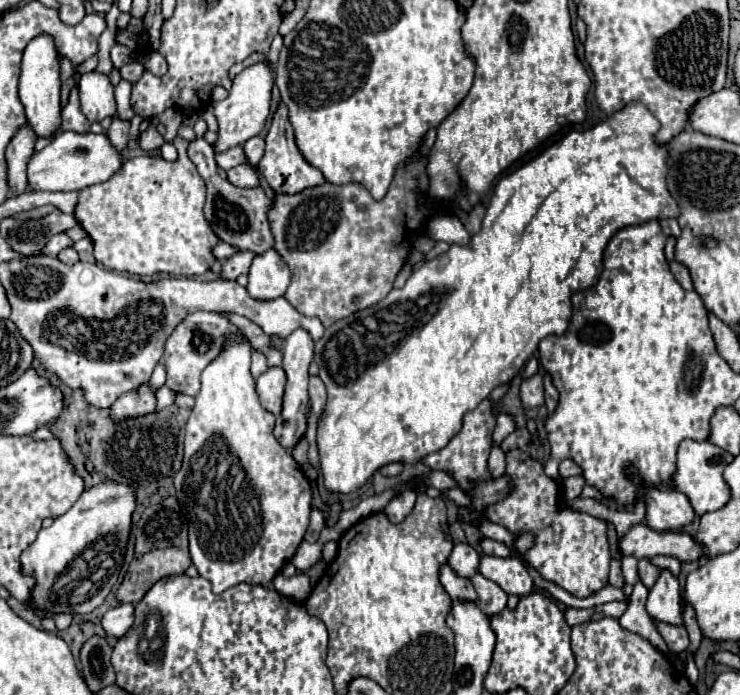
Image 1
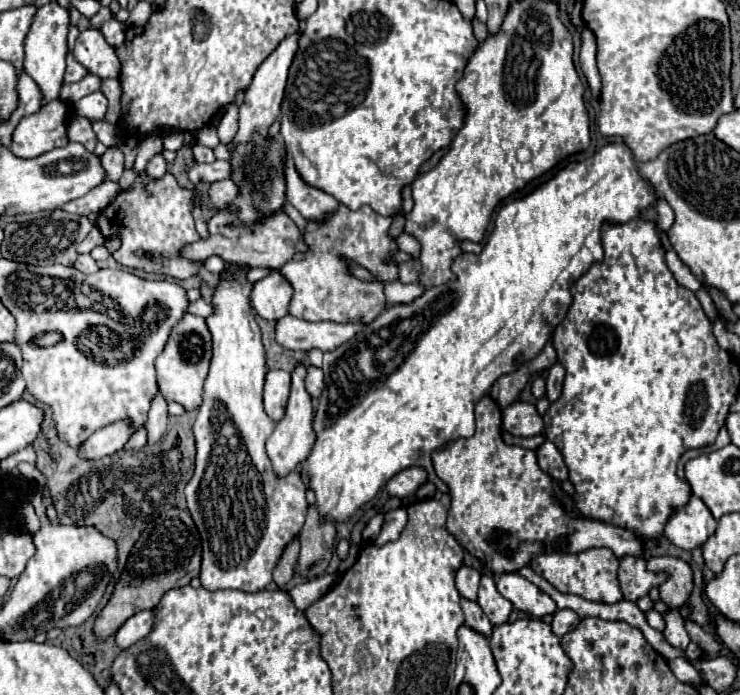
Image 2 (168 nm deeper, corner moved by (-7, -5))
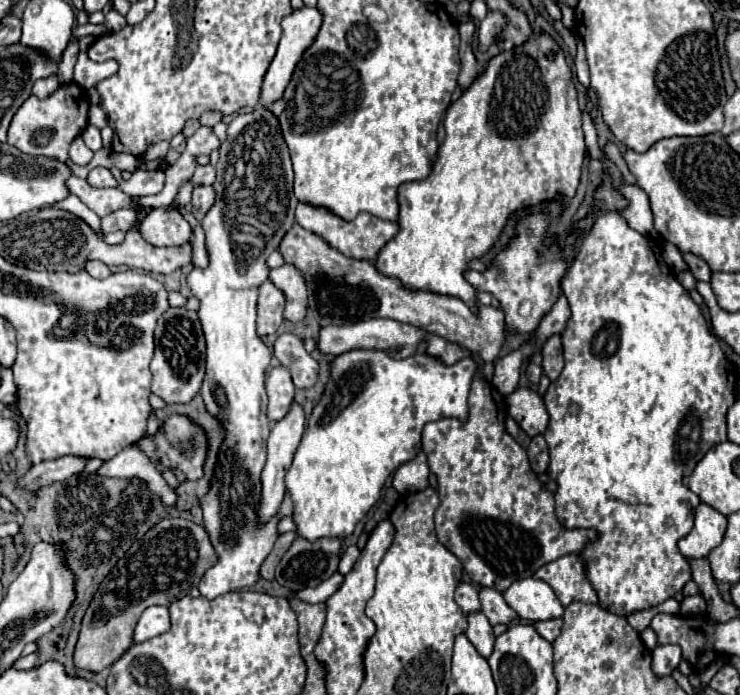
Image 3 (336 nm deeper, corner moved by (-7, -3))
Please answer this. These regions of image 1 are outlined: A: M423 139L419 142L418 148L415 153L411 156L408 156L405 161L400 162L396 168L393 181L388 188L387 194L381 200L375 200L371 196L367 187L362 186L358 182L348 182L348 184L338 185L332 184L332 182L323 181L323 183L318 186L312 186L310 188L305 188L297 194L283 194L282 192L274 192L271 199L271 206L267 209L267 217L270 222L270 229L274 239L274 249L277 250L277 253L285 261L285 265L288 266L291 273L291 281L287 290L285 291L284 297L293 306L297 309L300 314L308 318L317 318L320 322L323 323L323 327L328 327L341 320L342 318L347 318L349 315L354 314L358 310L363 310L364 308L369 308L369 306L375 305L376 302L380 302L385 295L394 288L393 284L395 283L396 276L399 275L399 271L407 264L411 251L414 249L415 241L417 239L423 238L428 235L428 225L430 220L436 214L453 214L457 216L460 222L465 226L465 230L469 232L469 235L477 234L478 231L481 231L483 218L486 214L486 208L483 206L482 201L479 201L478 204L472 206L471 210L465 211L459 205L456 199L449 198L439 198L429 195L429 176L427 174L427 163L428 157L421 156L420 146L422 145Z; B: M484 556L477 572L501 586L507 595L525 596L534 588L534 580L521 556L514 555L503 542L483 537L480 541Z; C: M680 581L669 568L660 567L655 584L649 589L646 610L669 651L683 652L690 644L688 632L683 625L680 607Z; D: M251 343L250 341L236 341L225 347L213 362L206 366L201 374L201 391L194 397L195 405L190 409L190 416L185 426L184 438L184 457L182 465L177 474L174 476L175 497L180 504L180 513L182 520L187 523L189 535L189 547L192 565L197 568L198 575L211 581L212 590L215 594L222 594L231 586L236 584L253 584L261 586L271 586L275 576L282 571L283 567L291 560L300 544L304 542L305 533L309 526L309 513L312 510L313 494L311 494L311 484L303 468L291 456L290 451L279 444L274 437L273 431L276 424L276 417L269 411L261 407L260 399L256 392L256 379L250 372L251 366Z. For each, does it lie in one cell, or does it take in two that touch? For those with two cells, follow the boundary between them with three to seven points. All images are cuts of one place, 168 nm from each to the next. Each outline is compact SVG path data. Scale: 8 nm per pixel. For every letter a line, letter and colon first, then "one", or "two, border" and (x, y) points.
A: one
B: two, border (512, 554), (507, 556), (485, 555)
C: two, border (652, 619), (667, 622), (682, 625)
D: one

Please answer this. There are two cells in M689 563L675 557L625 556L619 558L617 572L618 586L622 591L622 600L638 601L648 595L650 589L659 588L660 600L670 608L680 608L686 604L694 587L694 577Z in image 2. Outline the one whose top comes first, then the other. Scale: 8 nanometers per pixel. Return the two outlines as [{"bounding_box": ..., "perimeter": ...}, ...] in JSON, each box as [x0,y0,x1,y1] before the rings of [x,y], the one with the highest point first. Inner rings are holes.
[{"bounding_box":[617,555,668,601],"perimeter":[[[647,555],[619,558],[617,572],[618,586],[622,600],[638,601],[648,595],[650,589],[659,588],[668,580],[666,572],[655,573],[647,568]]]},{"bounding_box":[647,556,694,608],"perimeter":[[[647,556],[647,568],[655,573],[666,572],[668,580],[659,587],[660,600],[670,608],[686,604],[694,587],[689,563],[675,557]]]}]

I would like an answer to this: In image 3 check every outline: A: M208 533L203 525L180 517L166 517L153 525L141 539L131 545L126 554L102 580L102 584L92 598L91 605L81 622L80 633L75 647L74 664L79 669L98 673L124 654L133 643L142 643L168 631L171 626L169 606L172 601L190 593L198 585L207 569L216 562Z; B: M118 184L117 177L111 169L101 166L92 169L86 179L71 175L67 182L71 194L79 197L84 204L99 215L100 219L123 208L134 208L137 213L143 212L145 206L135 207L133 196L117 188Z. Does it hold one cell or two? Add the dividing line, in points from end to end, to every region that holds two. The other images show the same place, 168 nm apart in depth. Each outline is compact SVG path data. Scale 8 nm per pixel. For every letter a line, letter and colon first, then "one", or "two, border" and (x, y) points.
A: two, border (168, 606), (152, 604), (141, 613), (132, 630), (133, 642)
B: two, border (85, 180), (96, 187), (116, 187)

